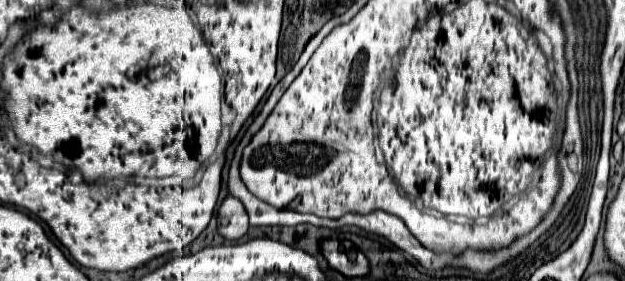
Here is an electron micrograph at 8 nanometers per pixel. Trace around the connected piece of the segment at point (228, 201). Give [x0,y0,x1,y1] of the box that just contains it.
[217,195,247,239]

